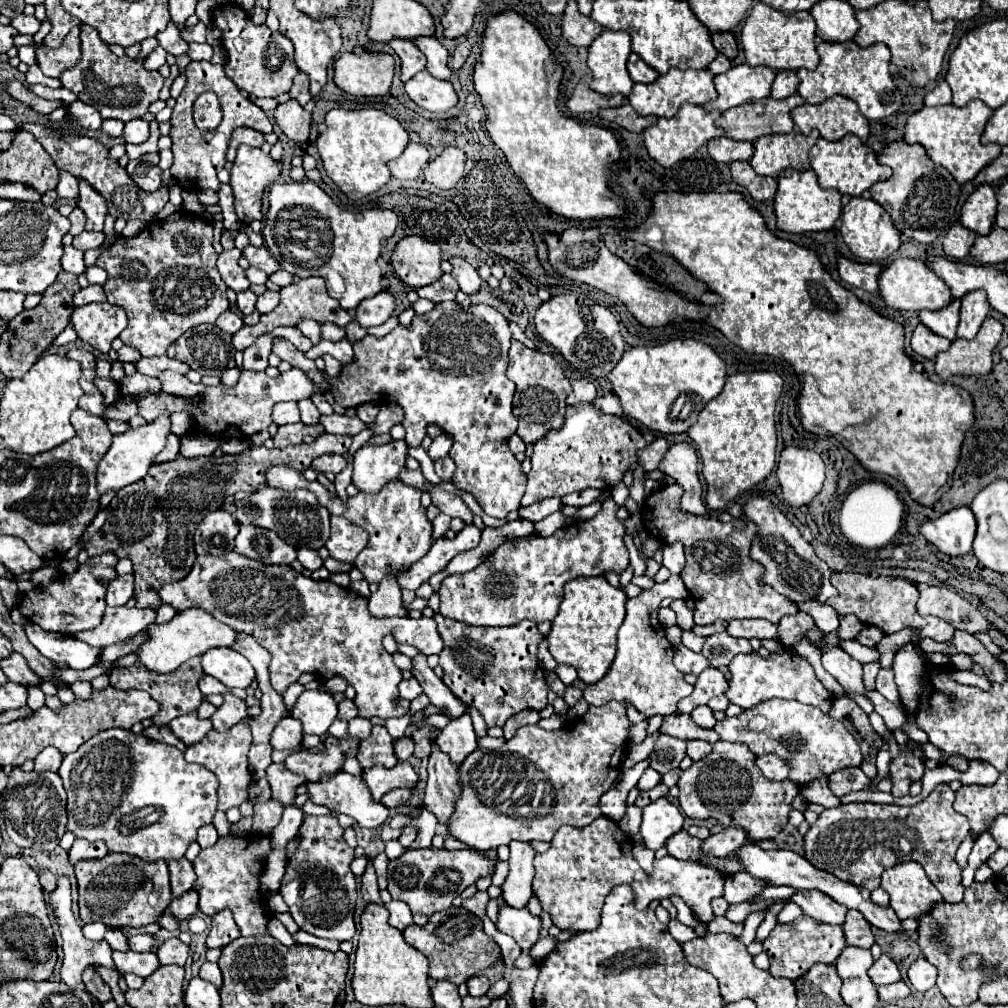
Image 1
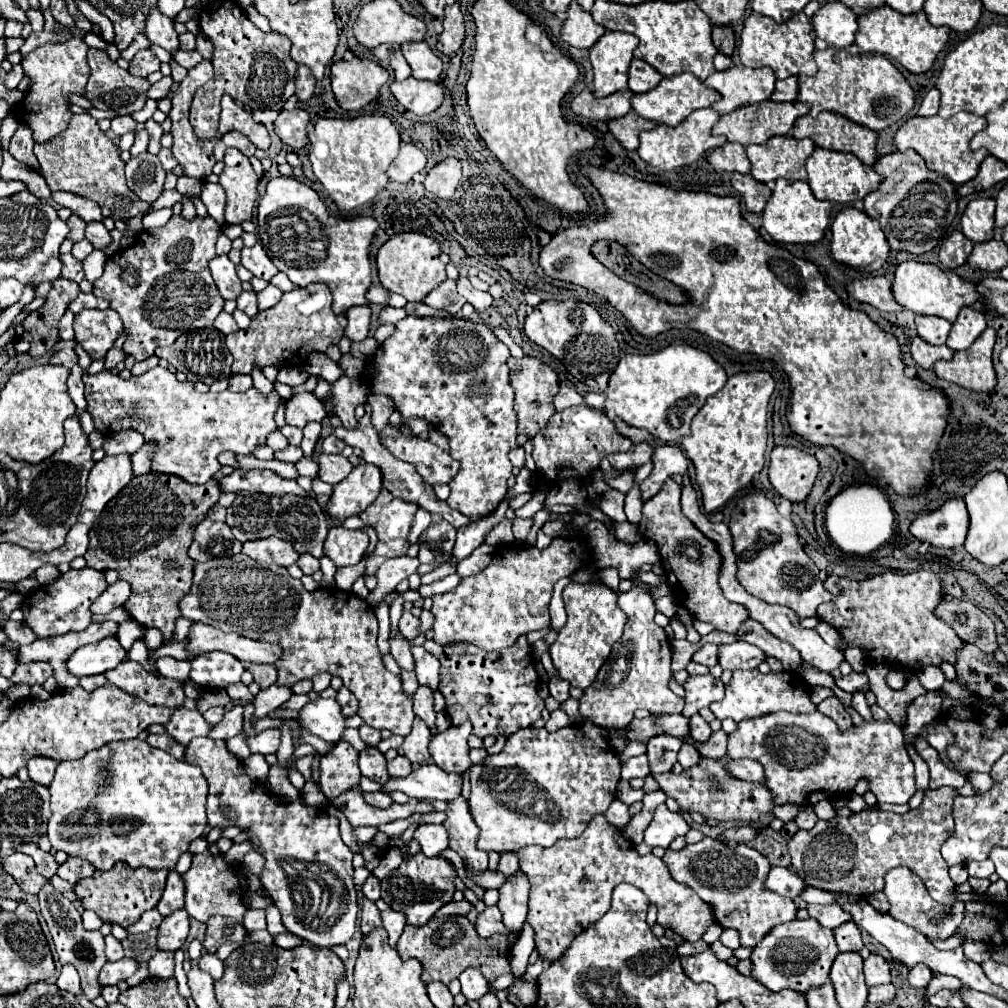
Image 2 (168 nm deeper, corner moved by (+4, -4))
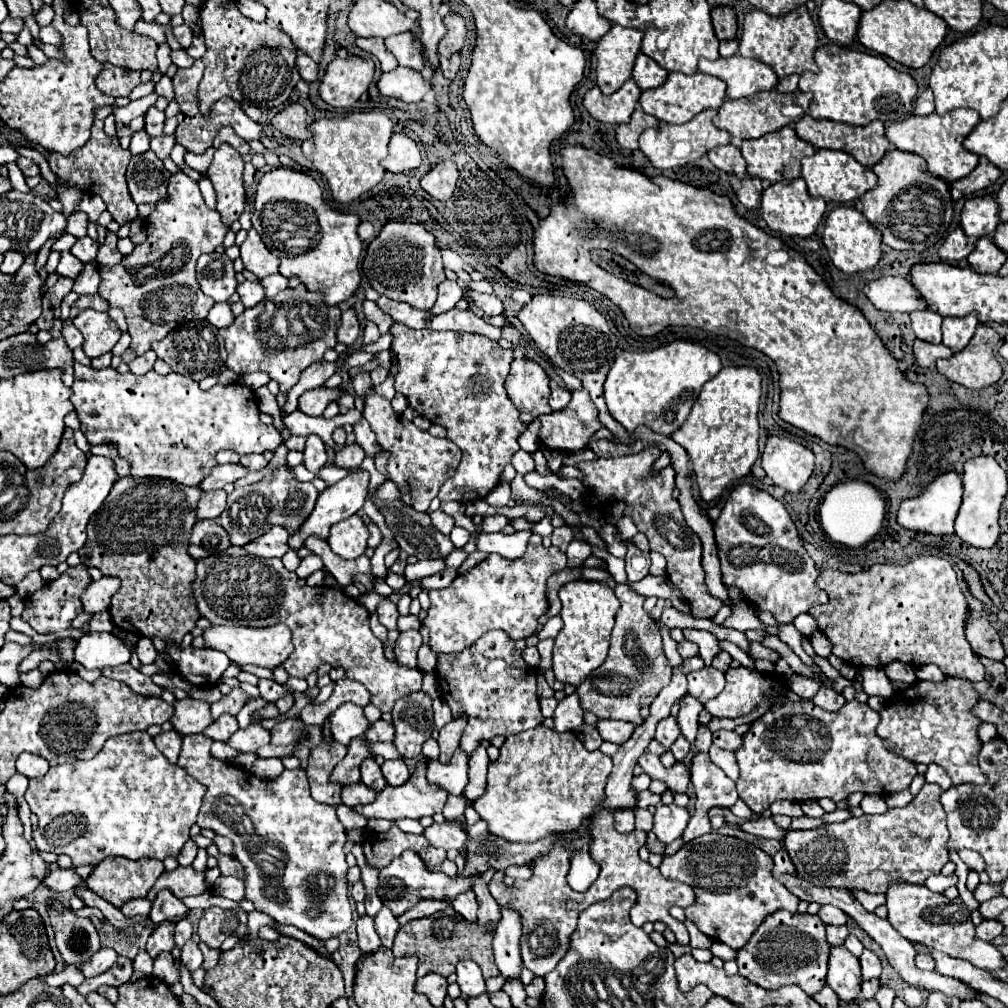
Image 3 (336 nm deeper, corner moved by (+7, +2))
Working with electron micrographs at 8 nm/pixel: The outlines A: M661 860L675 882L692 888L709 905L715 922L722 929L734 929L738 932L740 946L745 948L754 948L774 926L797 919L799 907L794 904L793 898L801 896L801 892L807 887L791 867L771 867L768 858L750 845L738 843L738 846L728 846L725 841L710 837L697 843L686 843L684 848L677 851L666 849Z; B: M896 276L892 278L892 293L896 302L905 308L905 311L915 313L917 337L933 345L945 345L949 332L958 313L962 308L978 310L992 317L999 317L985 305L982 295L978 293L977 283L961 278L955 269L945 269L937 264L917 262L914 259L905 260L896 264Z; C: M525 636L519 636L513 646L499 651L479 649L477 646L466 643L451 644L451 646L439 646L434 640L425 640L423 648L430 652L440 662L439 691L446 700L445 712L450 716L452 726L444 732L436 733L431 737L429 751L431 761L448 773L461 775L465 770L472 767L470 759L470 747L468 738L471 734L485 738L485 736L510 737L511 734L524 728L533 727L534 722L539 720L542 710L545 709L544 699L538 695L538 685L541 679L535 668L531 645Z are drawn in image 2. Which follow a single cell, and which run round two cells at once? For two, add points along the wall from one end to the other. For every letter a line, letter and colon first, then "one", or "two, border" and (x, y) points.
A: two, border (771, 867), (764, 886), (772, 892), (792, 899)
B: two, border (915, 315), (937, 315), (951, 323)
C: two, border (452, 725), (467, 720), (471, 726), (471, 733)

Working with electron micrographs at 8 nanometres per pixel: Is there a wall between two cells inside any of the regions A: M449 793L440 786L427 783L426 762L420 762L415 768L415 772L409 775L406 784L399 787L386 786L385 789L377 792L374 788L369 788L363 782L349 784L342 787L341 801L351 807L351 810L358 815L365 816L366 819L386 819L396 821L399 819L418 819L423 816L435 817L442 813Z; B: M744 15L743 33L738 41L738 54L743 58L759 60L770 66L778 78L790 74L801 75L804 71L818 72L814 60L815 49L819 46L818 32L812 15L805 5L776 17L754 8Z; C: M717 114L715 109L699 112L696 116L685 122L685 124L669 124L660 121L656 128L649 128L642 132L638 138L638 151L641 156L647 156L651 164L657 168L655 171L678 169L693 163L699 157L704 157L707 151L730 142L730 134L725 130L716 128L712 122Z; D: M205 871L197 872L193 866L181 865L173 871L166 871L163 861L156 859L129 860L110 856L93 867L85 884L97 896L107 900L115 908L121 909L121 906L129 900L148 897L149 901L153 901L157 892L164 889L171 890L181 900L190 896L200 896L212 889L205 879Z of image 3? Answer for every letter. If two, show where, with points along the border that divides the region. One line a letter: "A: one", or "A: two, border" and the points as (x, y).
A: two, border (378, 792), (372, 801), (363, 804), (358, 803), (351, 807)
B: one
C: one
D: two, border (166, 871), (154, 882), (154, 885), (147, 894), (148, 896)

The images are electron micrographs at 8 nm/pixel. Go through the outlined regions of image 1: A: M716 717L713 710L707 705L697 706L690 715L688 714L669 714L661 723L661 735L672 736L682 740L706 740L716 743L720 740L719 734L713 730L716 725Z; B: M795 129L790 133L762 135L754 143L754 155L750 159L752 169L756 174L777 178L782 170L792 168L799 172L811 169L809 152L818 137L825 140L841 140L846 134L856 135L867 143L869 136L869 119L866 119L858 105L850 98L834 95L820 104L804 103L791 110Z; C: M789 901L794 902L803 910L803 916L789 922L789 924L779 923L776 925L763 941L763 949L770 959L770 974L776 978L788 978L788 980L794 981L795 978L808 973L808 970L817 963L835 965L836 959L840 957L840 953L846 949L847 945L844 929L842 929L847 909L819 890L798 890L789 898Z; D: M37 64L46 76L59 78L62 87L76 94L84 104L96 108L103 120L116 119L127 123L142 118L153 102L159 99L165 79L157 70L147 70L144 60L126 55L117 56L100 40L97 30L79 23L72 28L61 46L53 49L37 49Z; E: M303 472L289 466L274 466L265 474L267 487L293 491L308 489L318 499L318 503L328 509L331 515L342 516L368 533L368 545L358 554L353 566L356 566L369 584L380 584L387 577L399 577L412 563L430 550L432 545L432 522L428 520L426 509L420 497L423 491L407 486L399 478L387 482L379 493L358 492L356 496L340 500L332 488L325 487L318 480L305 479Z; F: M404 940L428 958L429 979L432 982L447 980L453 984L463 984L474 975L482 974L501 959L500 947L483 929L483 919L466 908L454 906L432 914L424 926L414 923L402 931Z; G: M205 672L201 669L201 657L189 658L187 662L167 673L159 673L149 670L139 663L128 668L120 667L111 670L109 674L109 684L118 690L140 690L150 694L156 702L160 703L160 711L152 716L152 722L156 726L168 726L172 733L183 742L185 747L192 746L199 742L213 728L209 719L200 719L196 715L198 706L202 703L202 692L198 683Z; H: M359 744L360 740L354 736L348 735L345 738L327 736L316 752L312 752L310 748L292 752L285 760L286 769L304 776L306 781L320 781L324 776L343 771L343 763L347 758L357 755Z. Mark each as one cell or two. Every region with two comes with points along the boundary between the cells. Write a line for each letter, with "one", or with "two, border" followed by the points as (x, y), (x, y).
A: two, border (689, 715), (697, 725), (712, 729)
B: two, border (795, 129), (801, 133), (807, 133), (815, 128), (819, 136)
C: two, border (803, 915), (805, 914), (822, 923), (841, 925)
D: two, border (79, 26), (80, 55), (76, 63), (67, 68), (59, 77)
E: one
F: one
G: two, border (195, 711), (176, 716), (168, 725)
H: one

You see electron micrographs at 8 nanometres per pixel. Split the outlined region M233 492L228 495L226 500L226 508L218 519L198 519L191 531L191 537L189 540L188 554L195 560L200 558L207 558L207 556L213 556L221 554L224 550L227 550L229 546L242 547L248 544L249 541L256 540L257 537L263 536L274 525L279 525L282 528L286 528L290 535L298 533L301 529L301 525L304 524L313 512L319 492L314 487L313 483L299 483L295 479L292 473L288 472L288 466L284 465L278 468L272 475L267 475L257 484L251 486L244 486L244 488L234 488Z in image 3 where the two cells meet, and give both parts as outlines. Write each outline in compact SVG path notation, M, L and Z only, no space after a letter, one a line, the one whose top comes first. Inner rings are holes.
M284 465L278 468L272 475L267 475L257 484L244 486L244 488L234 488L233 492L228 495L226 508L221 516L218 516L218 522L230 536L231 545L242 547L249 541L256 540L257 537L263 536L274 525L286 528L290 535L298 533L301 525L304 524L313 512L319 492L313 483L299 483L292 473L288 472L288 466Z
M198 519L191 531L188 554L195 560L221 554L231 546L230 536L216 519Z

